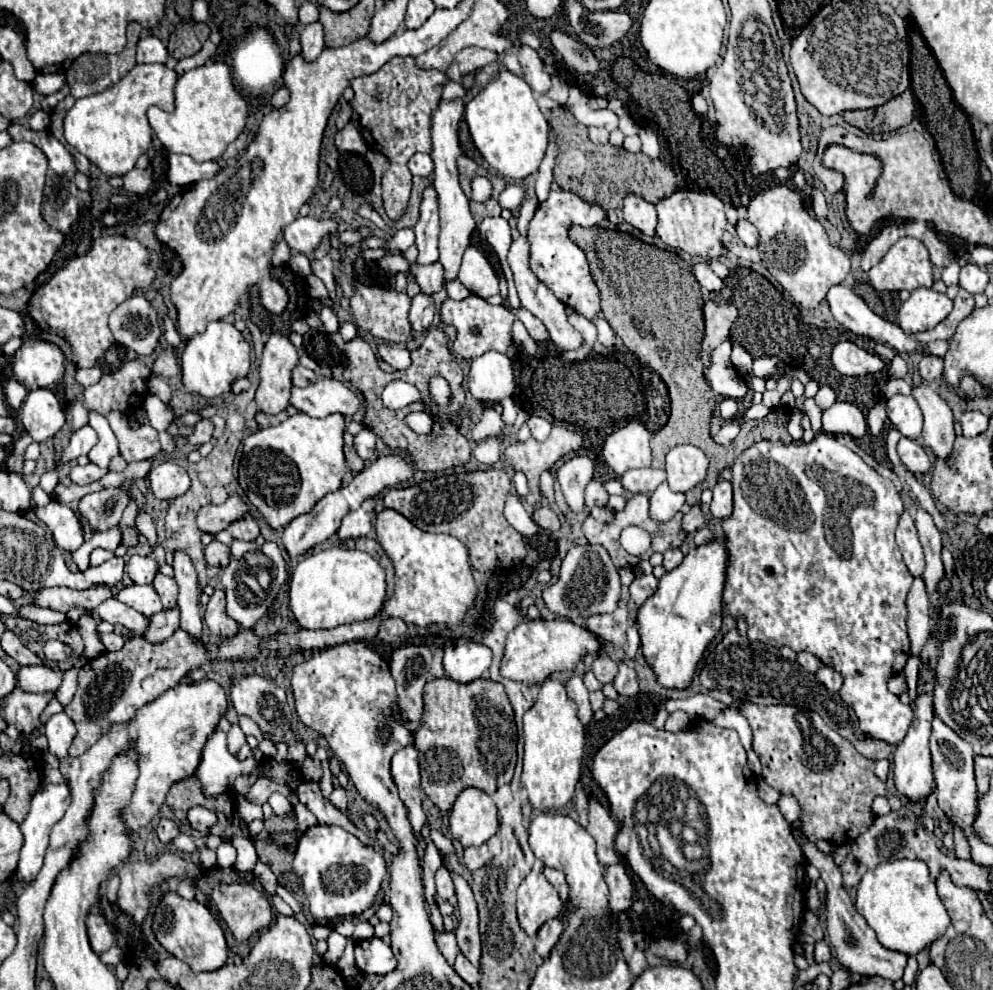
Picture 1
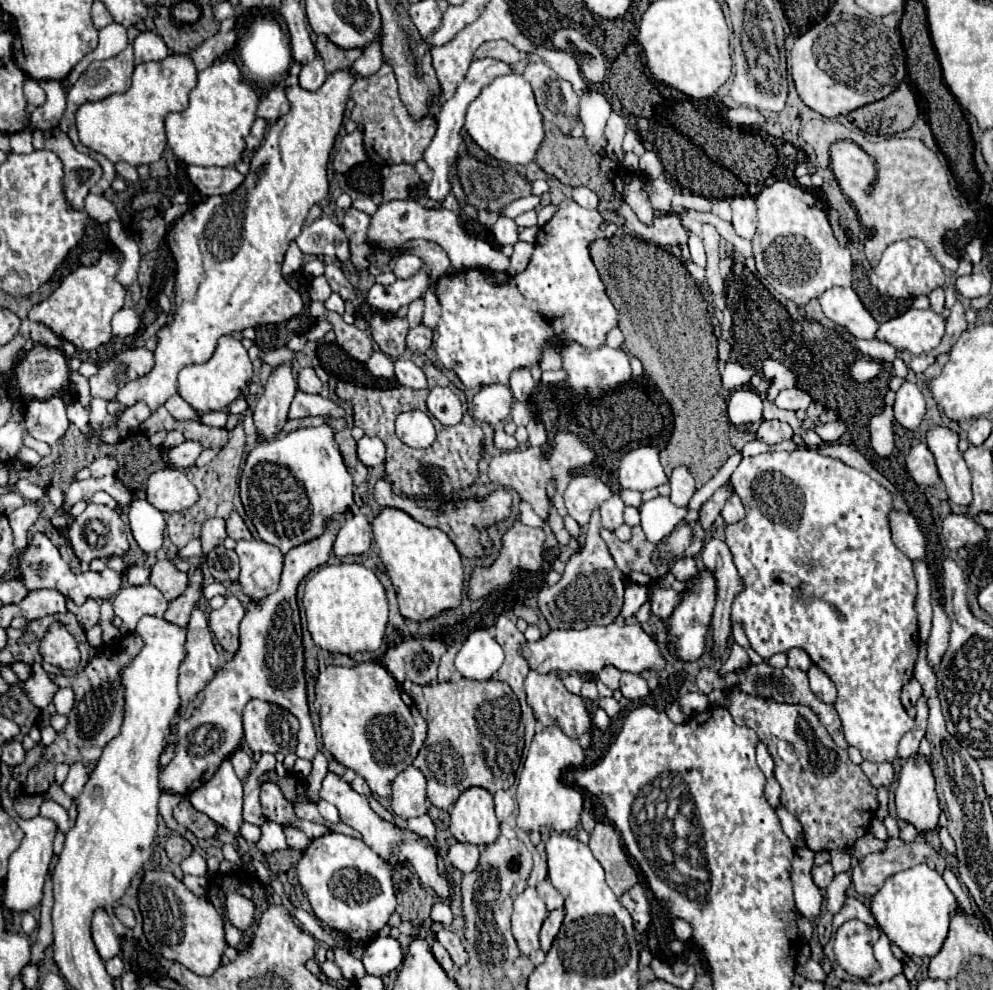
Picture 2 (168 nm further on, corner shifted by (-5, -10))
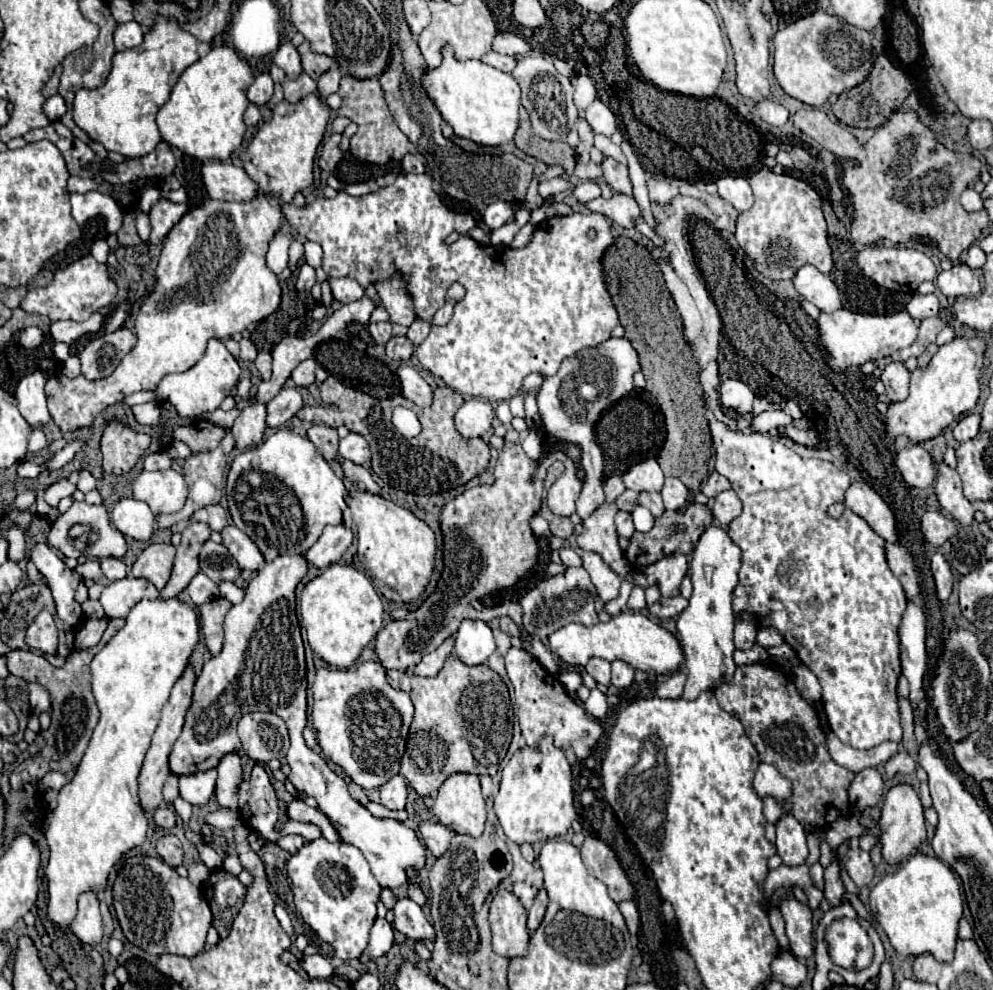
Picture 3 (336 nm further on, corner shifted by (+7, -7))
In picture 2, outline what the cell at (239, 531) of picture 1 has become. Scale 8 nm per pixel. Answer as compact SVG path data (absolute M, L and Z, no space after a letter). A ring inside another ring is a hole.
M231 512L225 518L225 522L227 522L227 534L229 534L229 538L233 538L233 540L251 540L253 538L251 532L247 530L245 522L241 520L241 516L237 512Z

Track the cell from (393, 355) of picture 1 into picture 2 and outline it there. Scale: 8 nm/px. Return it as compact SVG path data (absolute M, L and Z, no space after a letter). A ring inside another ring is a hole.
M395 360L395 376L401 386L407 386L413 390L427 388L427 378L425 378L423 370L417 364L413 364L411 360Z

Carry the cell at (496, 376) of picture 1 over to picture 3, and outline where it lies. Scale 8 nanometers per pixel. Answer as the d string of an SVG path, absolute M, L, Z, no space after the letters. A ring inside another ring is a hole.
M471 397L459 407L455 415L455 425L463 437L481 437L491 429L493 417L495 409L487 399Z

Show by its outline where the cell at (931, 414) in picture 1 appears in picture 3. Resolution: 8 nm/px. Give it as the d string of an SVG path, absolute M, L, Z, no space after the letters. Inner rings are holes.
M935 461L933 465L937 471L935 493L937 493L937 499L943 507L943 511L949 513L961 525L971 525L977 505L971 503L969 499L965 499L959 473L953 467L949 467L945 461Z

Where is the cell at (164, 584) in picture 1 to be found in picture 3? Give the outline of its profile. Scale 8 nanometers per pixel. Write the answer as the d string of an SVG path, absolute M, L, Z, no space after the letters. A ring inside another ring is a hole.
M169 543L149 545L133 563L133 575L151 581L157 589L163 589L171 577L175 559L175 547Z

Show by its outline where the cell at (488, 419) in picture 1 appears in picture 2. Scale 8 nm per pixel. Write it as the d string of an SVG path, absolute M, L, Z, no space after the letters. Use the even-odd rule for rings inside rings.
M497 428L497 430L495 430L495 446L497 446L499 450L515 450L519 444L517 444L517 440L515 440L513 436L509 436L509 434L505 434L501 428Z

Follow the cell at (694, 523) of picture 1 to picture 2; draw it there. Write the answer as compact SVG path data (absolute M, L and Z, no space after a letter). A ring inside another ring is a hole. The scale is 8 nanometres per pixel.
M725 484L725 486L721 486L705 504L703 504L703 508L701 508L701 524L703 524L703 528L709 528L711 524L713 524L713 520L719 516L719 512L721 512L721 508L723 508L723 504L727 502L727 498L733 494L733 486L731 484Z

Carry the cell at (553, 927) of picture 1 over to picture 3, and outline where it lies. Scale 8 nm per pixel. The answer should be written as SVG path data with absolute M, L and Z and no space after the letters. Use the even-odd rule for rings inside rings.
M541 889L539 895L535 897L533 907L529 909L529 923L527 923L529 933L535 933L535 929L541 925L541 921L545 917L545 909L547 909L547 893L545 893L545 889Z

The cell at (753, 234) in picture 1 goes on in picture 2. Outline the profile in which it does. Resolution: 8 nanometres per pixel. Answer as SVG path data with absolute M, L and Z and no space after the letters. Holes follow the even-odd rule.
M733 196L731 198L731 212L733 212L733 226L735 232L747 240L755 236L757 228L757 204L753 196Z

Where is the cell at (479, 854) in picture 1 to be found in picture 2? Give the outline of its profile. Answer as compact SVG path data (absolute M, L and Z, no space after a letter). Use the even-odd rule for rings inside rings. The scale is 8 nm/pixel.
M455 842L449 848L449 860L461 872L471 872L477 866L477 862L479 862L479 848L473 846L473 844Z

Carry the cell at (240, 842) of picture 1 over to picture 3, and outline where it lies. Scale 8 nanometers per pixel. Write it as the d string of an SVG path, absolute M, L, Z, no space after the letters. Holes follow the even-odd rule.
M209 769L205 773L195 773L193 777L179 779L179 795L191 805L205 807L215 793L217 769Z

